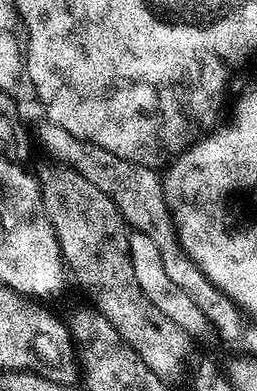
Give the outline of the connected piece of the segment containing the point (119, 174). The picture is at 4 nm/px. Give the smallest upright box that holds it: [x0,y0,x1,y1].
[41,121,238,323]

